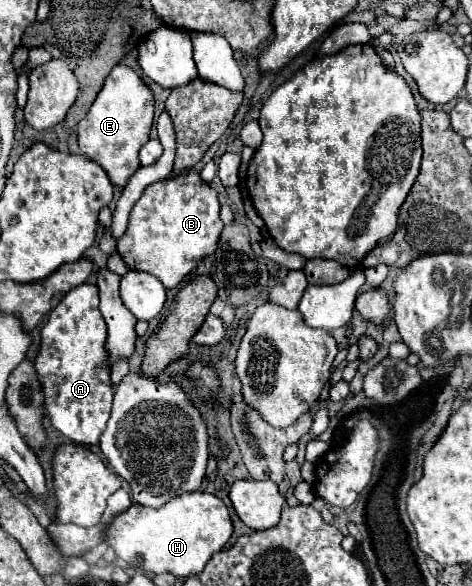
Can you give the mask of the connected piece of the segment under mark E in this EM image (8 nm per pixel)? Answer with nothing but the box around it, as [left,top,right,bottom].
[78,65,154,187]

